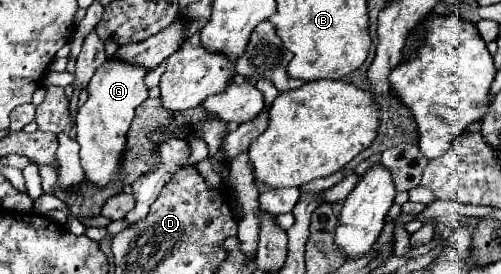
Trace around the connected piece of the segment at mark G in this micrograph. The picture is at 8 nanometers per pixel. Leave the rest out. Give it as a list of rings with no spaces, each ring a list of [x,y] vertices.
[[[108,58],[88,84],[88,100],[76,112],[76,130],[84,174],[96,186],[106,186],[120,172],[120,160],[126,150],[126,132],[134,118],[134,110],[148,98],[144,74],[146,70],[142,66]]]

